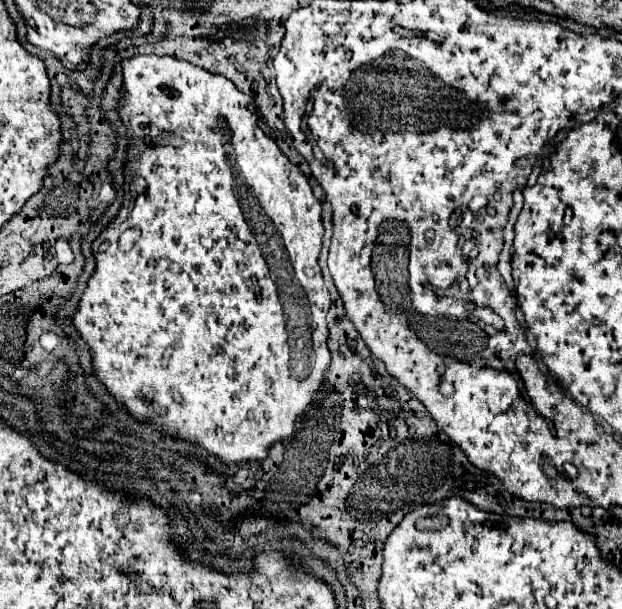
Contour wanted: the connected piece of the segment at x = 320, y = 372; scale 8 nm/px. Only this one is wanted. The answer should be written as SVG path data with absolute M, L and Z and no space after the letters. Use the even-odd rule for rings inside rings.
M156 54L132 56L128 60L122 60L122 78L122 92L116 112L120 116L120 122L126 126L126 134L130 140L124 164L124 202L118 216L106 228L102 228L100 236L92 242L96 268L78 302L72 324L90 348L92 370L98 382L106 386L108 394L118 404L126 406L128 414L136 422L152 426L156 432L160 432L162 438L178 438L202 446L208 454L216 456L226 466L240 462L262 462L268 458L268 450L272 444L292 436L296 418L306 412L314 394L320 392L320 388L324 386L324 376L330 366L326 324L330 296L318 266L318 254L324 236L322 204L312 194L312 188L302 170L280 152L274 134L262 130L264 124L254 96L240 92L236 84L228 78L212 74L186 60ZM132 226L138 226L142 230L140 240L130 252L118 252L116 242L120 234Z

